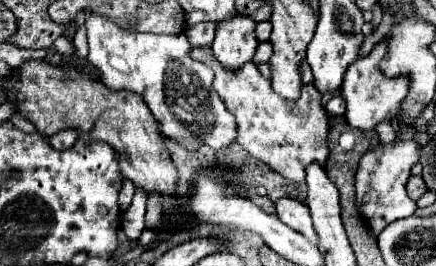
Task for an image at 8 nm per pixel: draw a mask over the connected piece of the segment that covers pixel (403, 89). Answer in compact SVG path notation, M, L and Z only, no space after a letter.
M376 42L372 52L364 58L358 58L352 66L348 66L344 84L342 84L342 96L346 98L346 122L360 130L372 130L384 120L392 120L398 116L400 106L410 90L410 78L408 76L394 76L388 78L380 70L380 60L386 56L388 42Z

